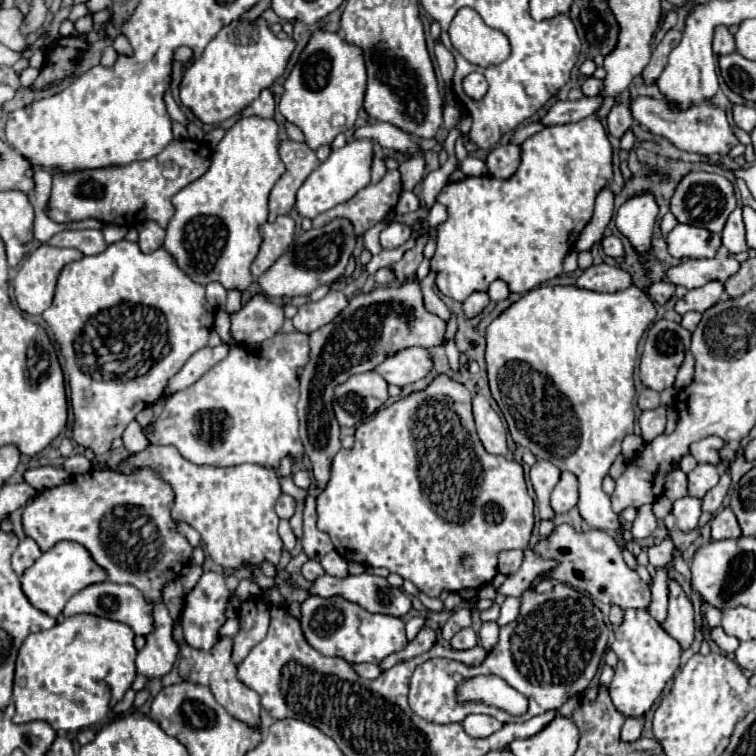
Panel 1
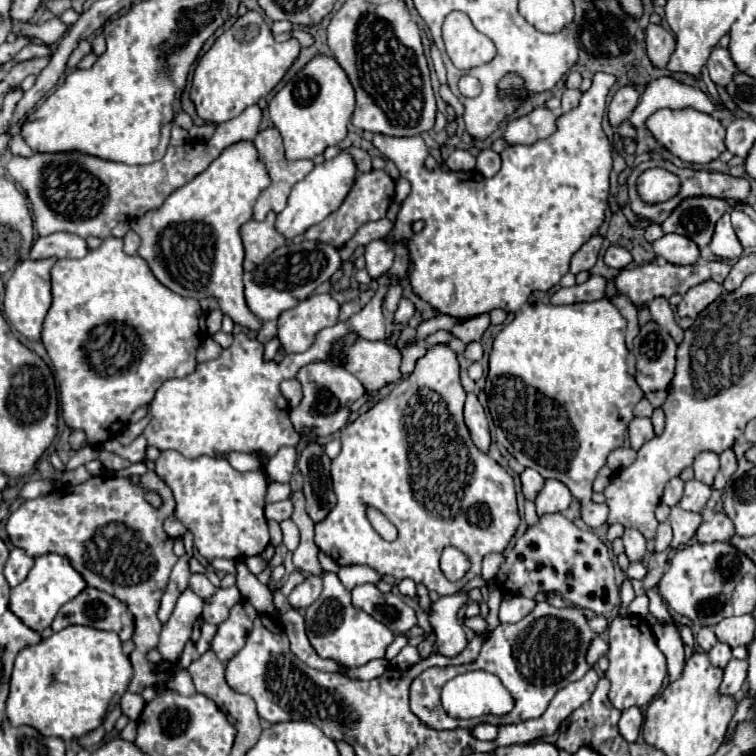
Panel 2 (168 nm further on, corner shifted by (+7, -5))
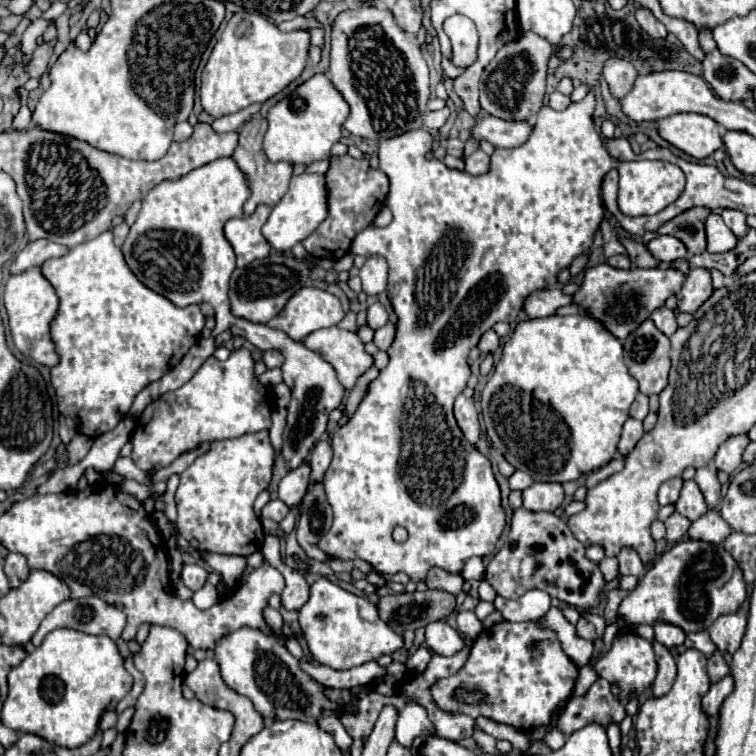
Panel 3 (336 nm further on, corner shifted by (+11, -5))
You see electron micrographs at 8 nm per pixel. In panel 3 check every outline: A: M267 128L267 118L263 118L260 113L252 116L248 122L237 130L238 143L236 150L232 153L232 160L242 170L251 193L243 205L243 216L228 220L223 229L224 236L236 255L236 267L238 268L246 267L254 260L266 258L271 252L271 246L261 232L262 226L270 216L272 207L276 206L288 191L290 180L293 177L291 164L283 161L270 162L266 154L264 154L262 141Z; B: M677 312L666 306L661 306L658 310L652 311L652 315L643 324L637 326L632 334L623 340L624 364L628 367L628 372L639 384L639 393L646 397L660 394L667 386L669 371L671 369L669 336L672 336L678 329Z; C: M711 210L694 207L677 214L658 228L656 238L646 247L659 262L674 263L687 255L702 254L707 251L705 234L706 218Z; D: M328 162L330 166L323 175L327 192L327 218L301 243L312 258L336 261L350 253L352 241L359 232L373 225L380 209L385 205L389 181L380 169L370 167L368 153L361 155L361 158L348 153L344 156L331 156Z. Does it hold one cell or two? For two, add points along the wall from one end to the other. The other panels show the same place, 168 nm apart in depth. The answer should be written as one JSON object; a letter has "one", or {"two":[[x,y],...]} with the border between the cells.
{"A":{"two":[[271,207],[261,204],[250,214],[243,216]]},"B":{"two":[[649,318],[658,328],[668,337]]},"C":{"two":[[659,235],[673,235],[686,248],[688,253]]},"D":"one"}

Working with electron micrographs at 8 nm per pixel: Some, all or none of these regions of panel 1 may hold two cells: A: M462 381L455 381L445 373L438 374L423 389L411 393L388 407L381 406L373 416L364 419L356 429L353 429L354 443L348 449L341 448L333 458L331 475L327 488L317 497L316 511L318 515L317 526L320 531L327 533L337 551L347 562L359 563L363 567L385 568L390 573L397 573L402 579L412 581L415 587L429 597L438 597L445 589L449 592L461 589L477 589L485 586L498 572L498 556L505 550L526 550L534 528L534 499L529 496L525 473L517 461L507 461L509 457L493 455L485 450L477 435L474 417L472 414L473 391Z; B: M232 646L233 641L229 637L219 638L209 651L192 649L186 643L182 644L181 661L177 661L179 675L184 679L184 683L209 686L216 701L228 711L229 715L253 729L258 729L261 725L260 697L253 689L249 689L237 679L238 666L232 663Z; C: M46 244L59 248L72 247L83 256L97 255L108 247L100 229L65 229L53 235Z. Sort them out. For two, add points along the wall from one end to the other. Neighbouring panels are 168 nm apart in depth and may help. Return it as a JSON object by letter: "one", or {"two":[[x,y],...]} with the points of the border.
{"A":"one","B":"one","C":"one"}

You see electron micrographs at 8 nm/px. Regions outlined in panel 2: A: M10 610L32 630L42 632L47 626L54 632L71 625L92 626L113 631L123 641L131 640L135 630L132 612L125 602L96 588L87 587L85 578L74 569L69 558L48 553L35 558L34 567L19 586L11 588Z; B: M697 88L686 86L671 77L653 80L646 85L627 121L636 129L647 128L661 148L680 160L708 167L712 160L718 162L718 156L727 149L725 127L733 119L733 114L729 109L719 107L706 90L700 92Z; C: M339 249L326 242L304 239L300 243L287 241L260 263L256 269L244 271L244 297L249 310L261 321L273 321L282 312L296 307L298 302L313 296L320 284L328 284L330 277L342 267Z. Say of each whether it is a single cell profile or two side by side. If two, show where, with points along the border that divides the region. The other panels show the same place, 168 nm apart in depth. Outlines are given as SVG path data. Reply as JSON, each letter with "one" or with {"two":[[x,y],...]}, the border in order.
{"A":{"two":[[87,587],[84,587],[55,614],[51,625]]},"B":{"two":[[725,124],[717,117],[691,107],[664,107],[652,113],[645,120],[645,126]]},"C":"one"}

